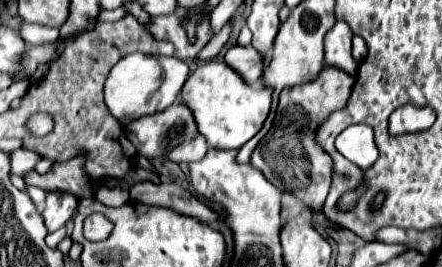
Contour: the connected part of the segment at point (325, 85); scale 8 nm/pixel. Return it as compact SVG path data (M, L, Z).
M328 66L314 81L284 89L270 132L262 140L262 146L252 152L250 164L254 168L258 168L276 188L294 194L312 210L322 210L334 172L332 158L316 144L316 128L320 128L332 112L346 106L352 84L354 76Z

